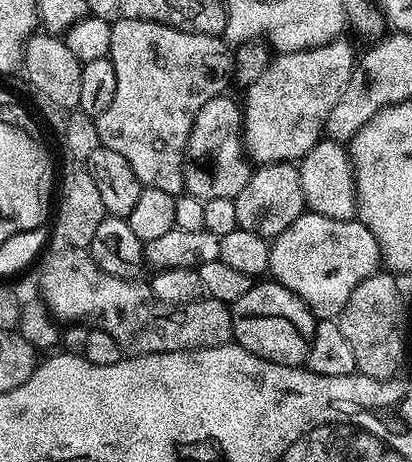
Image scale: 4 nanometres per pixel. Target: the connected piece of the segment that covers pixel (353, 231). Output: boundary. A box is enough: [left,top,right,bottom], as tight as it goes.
[269,213,379,320]

